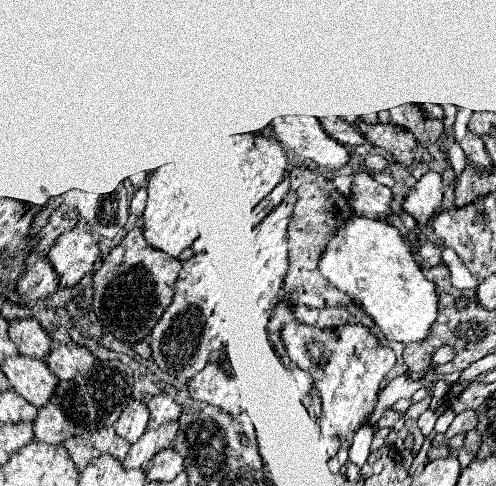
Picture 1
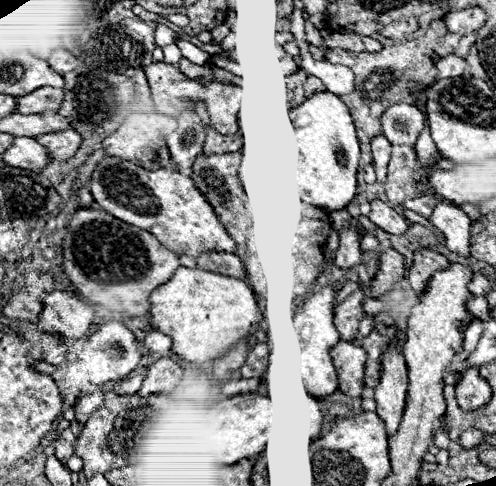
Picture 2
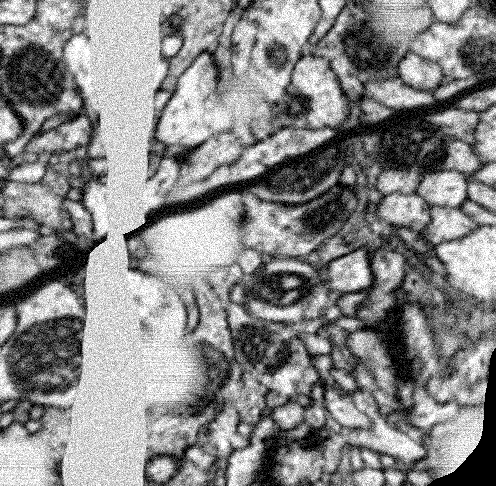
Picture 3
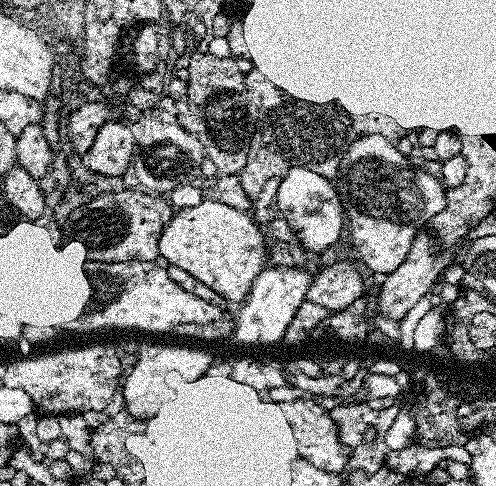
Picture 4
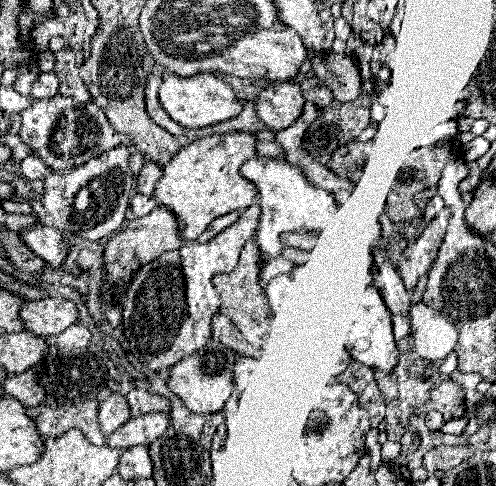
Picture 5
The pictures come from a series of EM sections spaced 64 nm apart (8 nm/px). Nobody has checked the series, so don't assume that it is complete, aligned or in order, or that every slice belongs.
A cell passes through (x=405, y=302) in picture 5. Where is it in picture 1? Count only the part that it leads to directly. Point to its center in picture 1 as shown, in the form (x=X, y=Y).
(x=371, y=198)

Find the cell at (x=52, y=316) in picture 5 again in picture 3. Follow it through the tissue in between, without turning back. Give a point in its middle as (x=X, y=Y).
(x=408, y=209)

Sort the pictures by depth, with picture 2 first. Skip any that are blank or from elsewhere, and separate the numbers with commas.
2, 1, 4, 3, 5

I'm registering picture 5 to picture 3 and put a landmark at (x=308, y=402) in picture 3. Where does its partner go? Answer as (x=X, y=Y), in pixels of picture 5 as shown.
(x=16, y=104)

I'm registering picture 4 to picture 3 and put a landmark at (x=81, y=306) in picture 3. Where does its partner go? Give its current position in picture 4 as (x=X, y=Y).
(x=347, y=218)

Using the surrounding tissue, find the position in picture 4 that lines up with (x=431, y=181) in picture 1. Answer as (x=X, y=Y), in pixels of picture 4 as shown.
(x=269, y=377)

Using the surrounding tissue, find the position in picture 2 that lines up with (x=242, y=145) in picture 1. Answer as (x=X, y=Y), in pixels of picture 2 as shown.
(x=228, y=342)

